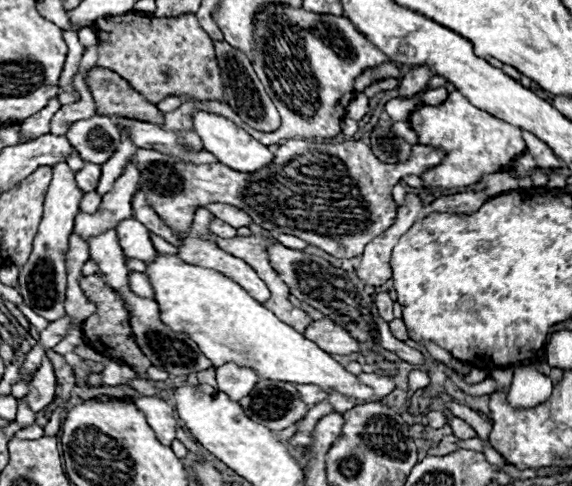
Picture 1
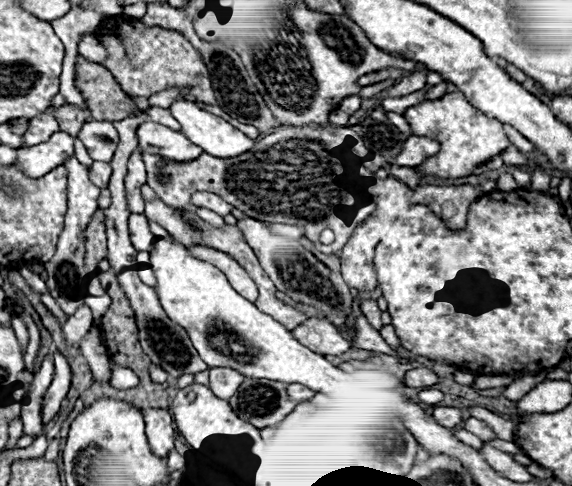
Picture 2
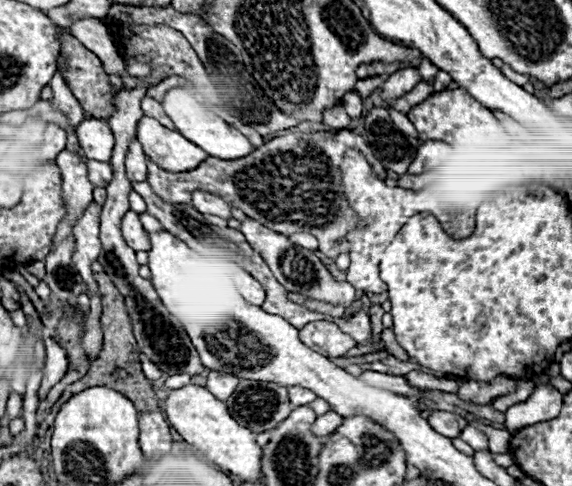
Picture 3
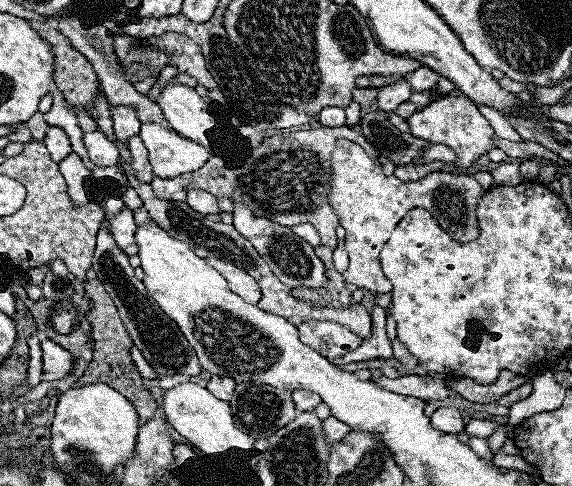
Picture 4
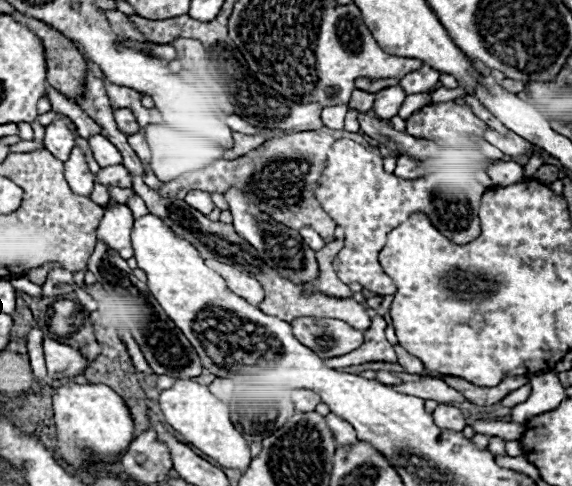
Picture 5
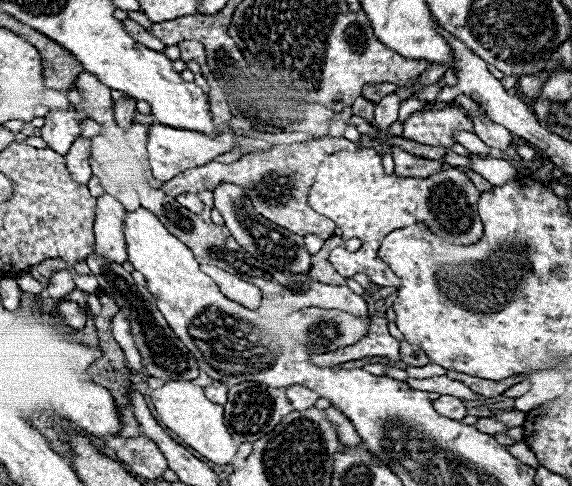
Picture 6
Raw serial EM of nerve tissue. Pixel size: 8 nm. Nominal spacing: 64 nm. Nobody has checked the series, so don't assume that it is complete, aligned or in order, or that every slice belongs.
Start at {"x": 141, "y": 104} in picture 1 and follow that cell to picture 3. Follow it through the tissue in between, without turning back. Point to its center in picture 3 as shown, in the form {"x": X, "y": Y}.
{"x": 85, "y": 74}

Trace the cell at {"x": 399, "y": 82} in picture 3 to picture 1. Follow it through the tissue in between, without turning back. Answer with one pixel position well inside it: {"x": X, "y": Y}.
{"x": 416, "y": 80}

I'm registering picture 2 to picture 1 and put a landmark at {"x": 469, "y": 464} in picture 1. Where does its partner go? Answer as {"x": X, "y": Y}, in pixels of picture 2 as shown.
{"x": 485, "y": 461}

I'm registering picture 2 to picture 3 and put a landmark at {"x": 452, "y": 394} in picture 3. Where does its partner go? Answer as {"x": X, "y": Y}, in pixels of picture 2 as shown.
{"x": 460, "y": 389}

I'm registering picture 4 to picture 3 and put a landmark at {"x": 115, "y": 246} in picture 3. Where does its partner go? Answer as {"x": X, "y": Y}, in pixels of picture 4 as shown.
{"x": 111, "y": 250}

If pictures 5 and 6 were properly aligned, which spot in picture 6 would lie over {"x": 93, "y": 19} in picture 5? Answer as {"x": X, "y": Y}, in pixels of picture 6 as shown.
{"x": 95, "y": 27}

